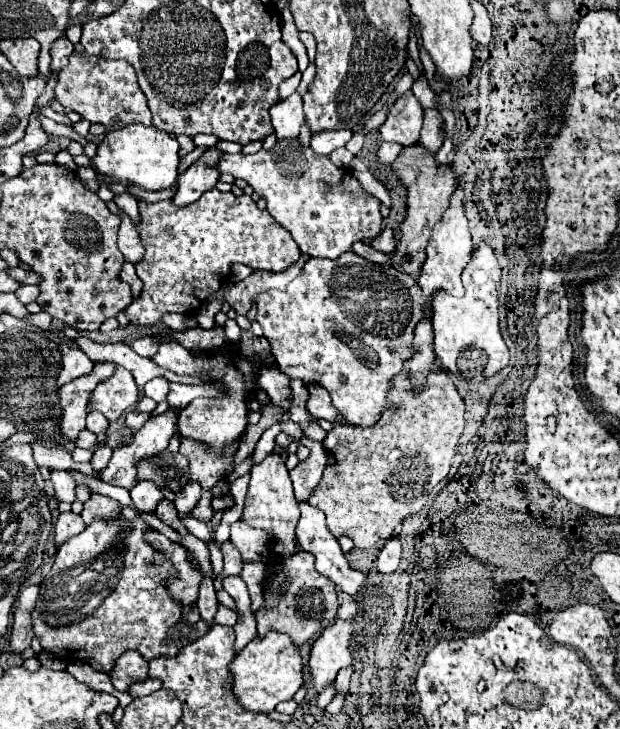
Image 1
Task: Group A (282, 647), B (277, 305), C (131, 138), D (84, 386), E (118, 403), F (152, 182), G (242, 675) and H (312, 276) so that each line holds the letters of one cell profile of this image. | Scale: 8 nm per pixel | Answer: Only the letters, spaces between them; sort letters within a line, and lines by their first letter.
A G
B H
C F
D
E

